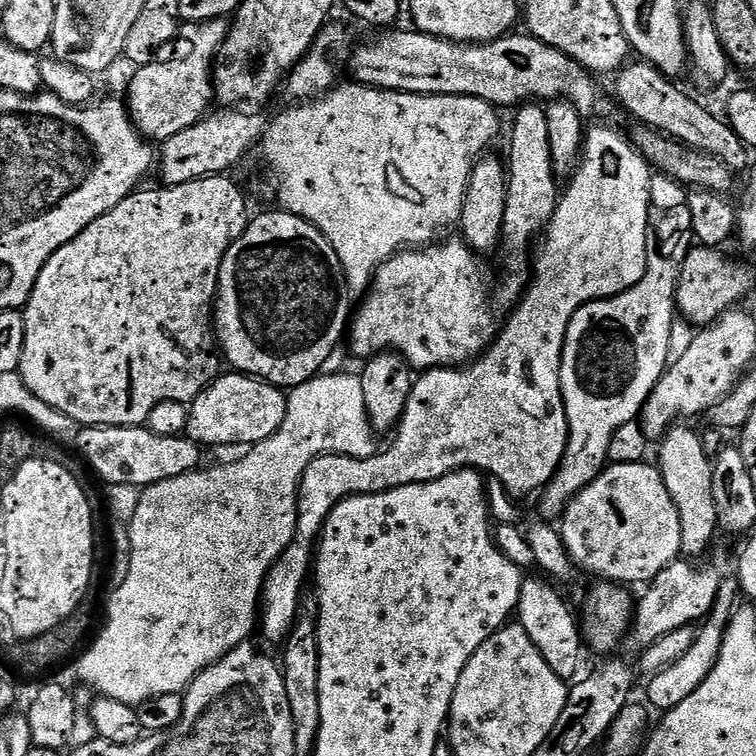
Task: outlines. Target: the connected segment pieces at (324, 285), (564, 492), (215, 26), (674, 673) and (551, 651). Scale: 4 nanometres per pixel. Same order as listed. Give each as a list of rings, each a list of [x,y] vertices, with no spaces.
[[[283,210],[276,212],[264,212],[261,216],[253,215],[249,219],[246,230],[230,246],[230,250],[224,255],[224,261],[220,267],[220,284],[216,288],[216,302],[214,305],[214,332],[218,337],[219,347],[222,349],[222,356],[225,361],[232,363],[235,371],[246,375],[254,376],[258,380],[266,380],[275,384],[281,390],[291,390],[299,384],[304,384],[320,372],[322,362],[330,358],[330,354],[341,343],[340,335],[345,335],[346,320],[336,316],[336,307],[340,304],[340,288],[342,292],[342,273],[340,271],[340,259],[330,246],[330,242],[310,222],[298,218],[294,214]]]
[[[663,174],[653,175],[650,182],[650,210],[648,211],[648,223],[651,225],[648,229],[648,245],[646,246],[646,274],[642,274],[642,282],[638,282],[634,286],[630,286],[630,290],[626,290],[617,296],[611,296],[606,300],[595,300],[586,306],[582,306],[574,314],[574,318],[568,327],[566,334],[566,342],[562,350],[562,362],[560,363],[560,385],[562,386],[562,398],[566,406],[566,422],[568,423],[568,441],[566,442],[566,454],[562,454],[562,462],[558,466],[558,470],[554,474],[552,481],[543,489],[540,500],[540,512],[545,521],[556,522],[563,516],[568,508],[568,503],[575,498],[582,490],[586,490],[586,486],[590,486],[590,482],[594,482],[594,478],[598,478],[601,472],[604,471],[609,463],[608,450],[610,448],[610,438],[614,436],[614,430],[619,430],[621,426],[626,426],[626,422],[636,420],[640,412],[644,409],[644,404],[650,398],[650,394],[654,390],[654,386],[662,378],[662,374],[669,366],[670,355],[668,351],[672,348],[672,319],[677,319],[678,309],[676,307],[676,286],[680,280],[680,270],[684,263],[686,255],[685,245],[680,245],[679,232],[680,227],[685,227],[686,220],[681,213],[688,207],[689,189],[683,184],[679,184],[673,176],[665,176]]]
[[[220,22],[199,25],[197,32],[200,33],[197,34],[189,52],[184,52],[173,60],[161,59],[159,62],[139,65],[133,71],[136,73],[128,84],[126,107],[137,132],[145,140],[163,142],[166,138],[174,138],[174,134],[182,134],[182,130],[204,119],[213,107],[211,104],[214,104],[214,61],[220,51],[225,31],[225,25]]]
[[[730,576],[730,578],[721,579],[718,594],[715,596],[715,604],[697,629],[690,650],[677,662],[665,667],[647,681],[648,688],[645,699],[651,709],[658,712],[673,709],[683,699],[688,698],[706,680],[706,676],[710,674],[710,670],[713,669],[714,662],[717,661],[718,654],[721,652],[722,638],[725,636],[729,619],[732,617],[738,602],[736,598],[739,598],[739,596],[739,583],[735,577]]]
[[[539,575],[536,576],[520,581],[515,619],[522,626],[522,630],[526,630],[530,642],[538,646],[538,654],[546,658],[546,666],[550,666],[550,670],[554,670],[554,674],[558,674],[560,680],[575,681],[581,675],[580,659],[583,658],[584,652],[586,653],[580,625],[575,615],[570,616],[561,598],[544,581],[539,580],[542,579]]]

